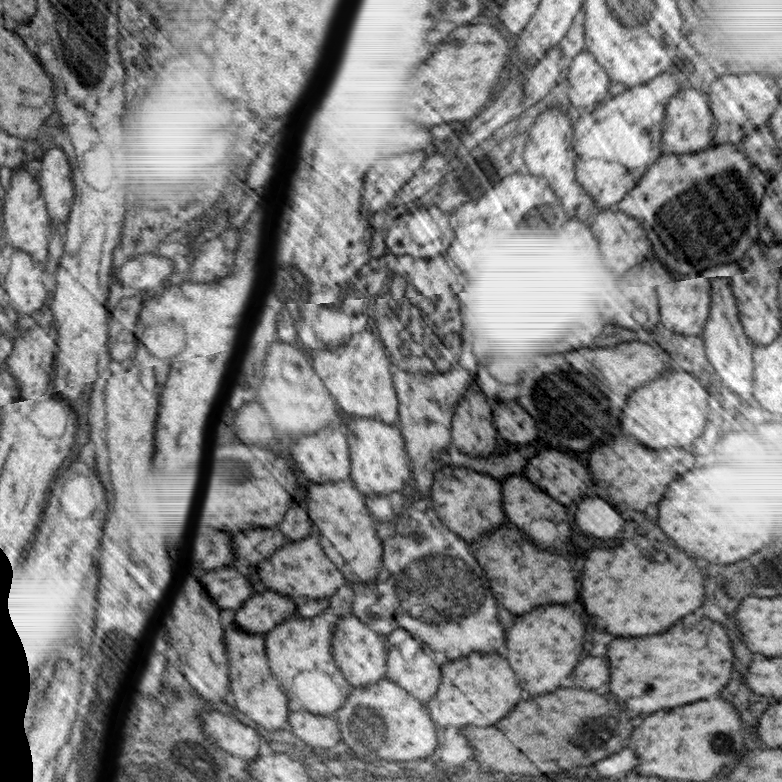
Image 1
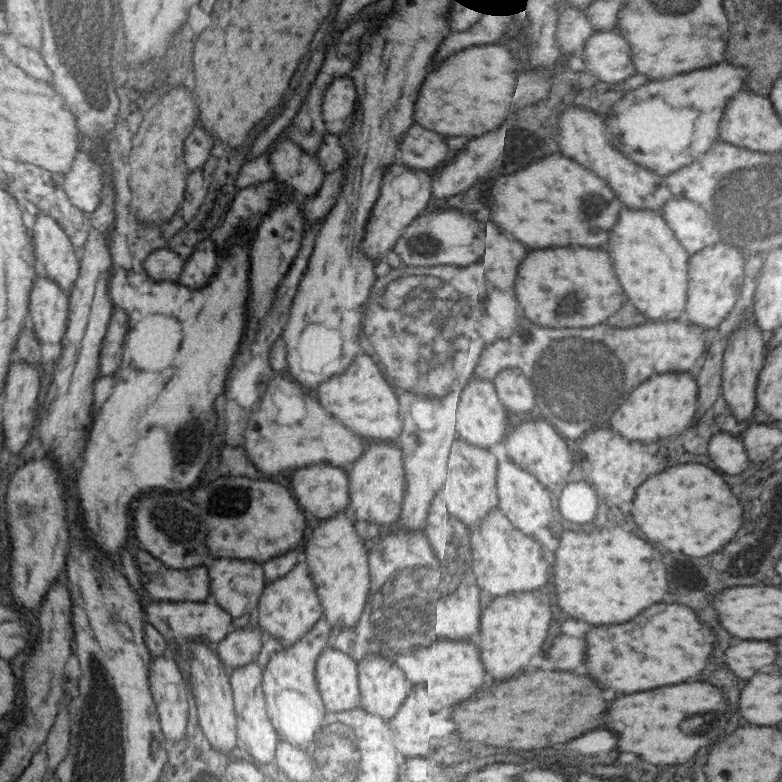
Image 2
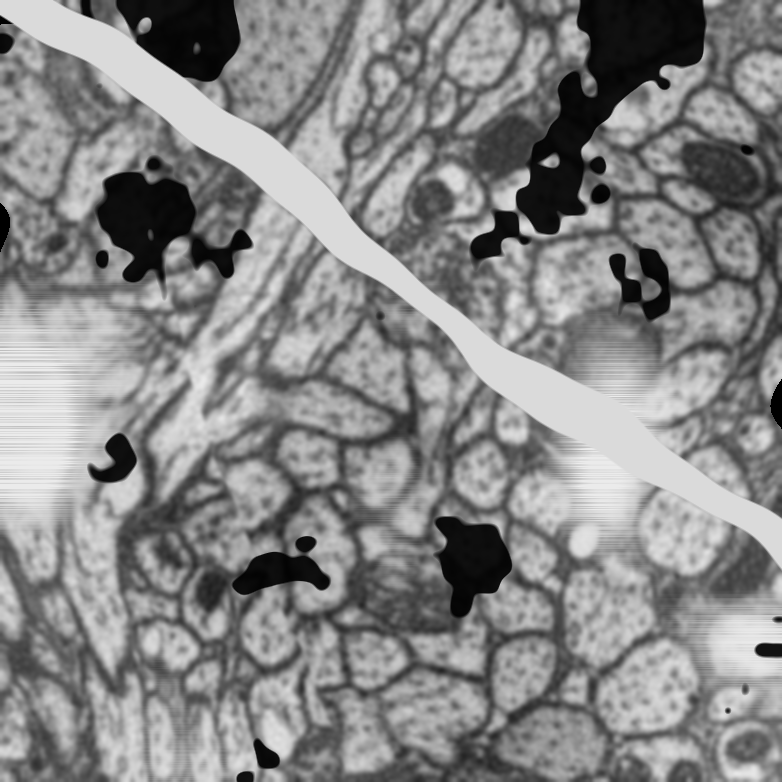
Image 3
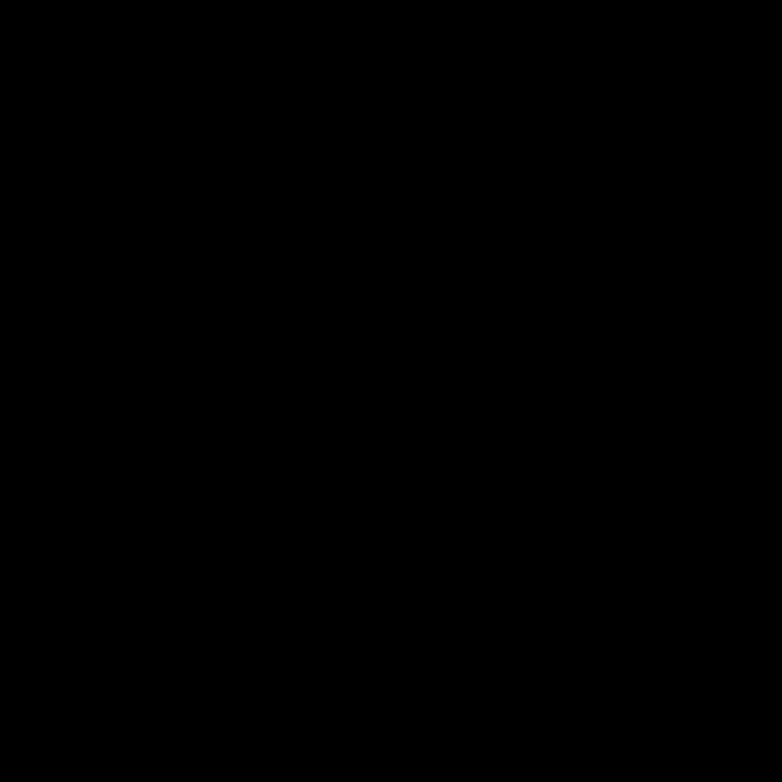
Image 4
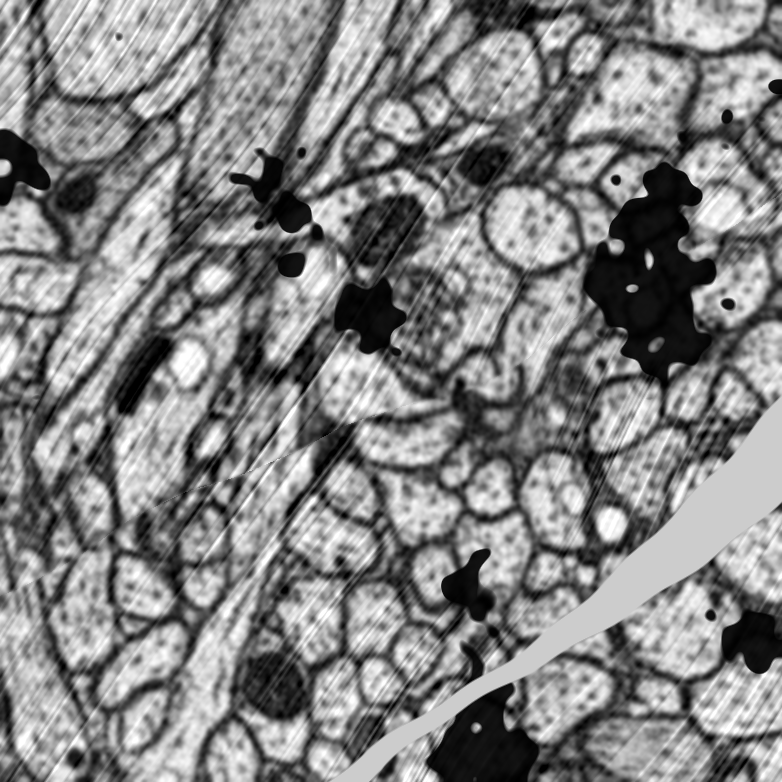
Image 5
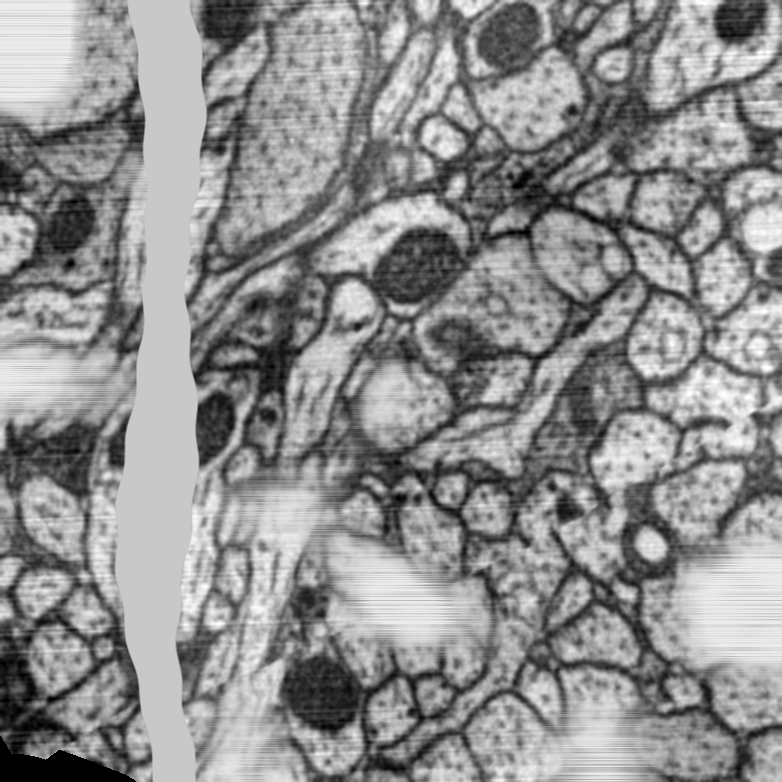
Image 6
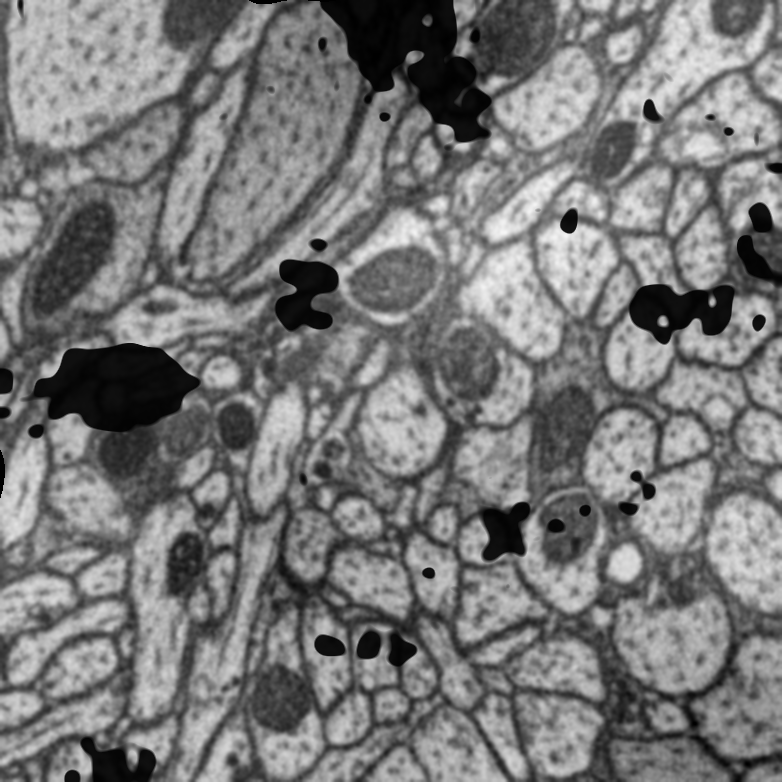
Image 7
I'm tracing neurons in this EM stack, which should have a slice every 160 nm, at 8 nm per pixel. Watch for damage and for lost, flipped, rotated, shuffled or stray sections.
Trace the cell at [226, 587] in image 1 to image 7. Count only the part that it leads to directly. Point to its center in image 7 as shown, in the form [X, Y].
[28, 654]

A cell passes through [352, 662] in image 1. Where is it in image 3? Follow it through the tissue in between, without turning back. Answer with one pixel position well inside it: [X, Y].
[316, 648]

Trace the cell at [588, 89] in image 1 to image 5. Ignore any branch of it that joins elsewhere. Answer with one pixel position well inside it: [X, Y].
[588, 51]

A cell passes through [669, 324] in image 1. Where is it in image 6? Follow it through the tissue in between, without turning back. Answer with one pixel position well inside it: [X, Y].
[722, 277]

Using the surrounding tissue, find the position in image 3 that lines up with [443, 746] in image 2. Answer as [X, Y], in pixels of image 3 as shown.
[441, 761]

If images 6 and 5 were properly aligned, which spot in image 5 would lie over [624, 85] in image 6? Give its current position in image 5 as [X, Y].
[600, 69]

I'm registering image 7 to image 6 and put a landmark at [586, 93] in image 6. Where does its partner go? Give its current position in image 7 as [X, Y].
[589, 83]

